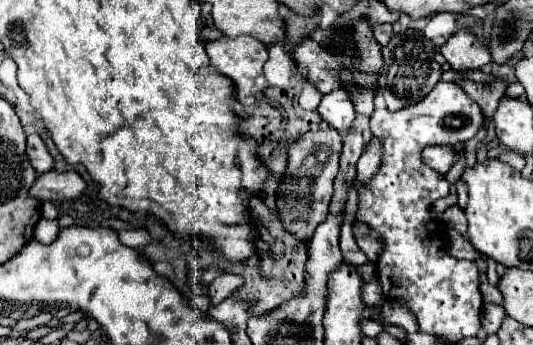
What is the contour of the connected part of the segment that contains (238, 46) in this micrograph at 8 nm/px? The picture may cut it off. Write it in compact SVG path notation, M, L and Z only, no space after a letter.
M244 35L244 37L234 37L234 39L230 39L230 37L220 37L220 39L216 39L216 41L206 43L206 53L208 53L208 57L210 57L212 67L234 81L234 87L236 87L236 91L238 91L236 97L238 97L238 101L240 101L244 107L254 105L254 103L262 97L262 93L264 93L266 87L268 87L268 81L266 81L264 71L262 71L264 63L268 61L268 47L266 47L264 43L260 43L258 39L248 37L248 35Z

